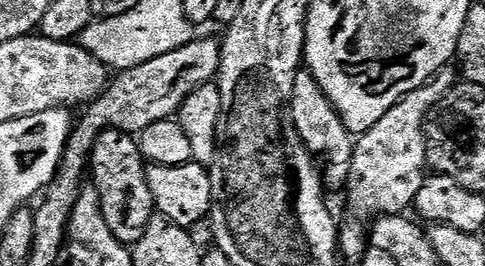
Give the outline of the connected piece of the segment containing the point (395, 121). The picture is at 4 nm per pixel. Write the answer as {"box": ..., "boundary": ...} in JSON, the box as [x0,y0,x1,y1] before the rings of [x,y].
{"box":[348,67,458,218],"boundary":[[[451,67],[442,68],[418,90],[406,94],[374,126],[355,141],[348,171],[348,204],[360,216],[379,218],[407,213],[415,205],[426,178],[424,125],[432,109],[455,89],[458,76]]]}

